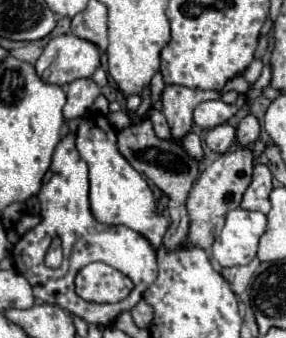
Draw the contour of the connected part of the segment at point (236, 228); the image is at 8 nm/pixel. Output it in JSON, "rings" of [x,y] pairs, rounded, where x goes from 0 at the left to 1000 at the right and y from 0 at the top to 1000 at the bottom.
{"rings":[[[815,618],[794,630],[787,672],[745,719],[738,749],[773,790],[864,784],[899,754],[906,701],[927,689],[934,642],[906,624]]]}

